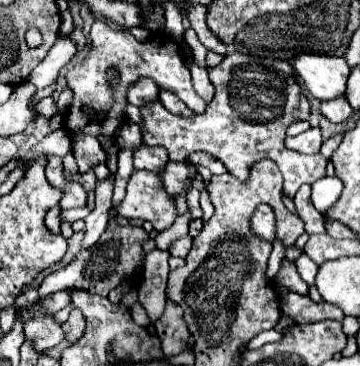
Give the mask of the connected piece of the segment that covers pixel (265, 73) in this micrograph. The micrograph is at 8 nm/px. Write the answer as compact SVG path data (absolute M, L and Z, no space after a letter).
M228 53L226 59L210 69L210 81L214 85L214 97L202 115L178 117L160 105L150 101L140 107L142 145L160 145L168 151L170 161L182 163L194 151L206 151L220 159L226 169L246 181L250 167L260 159L272 159L284 175L284 191L294 197L300 185L314 183L326 175L328 161L322 155L302 155L284 147L286 127L294 121L306 121L310 115L310 101L302 93L294 71L288 61L252 57L244 53Z

